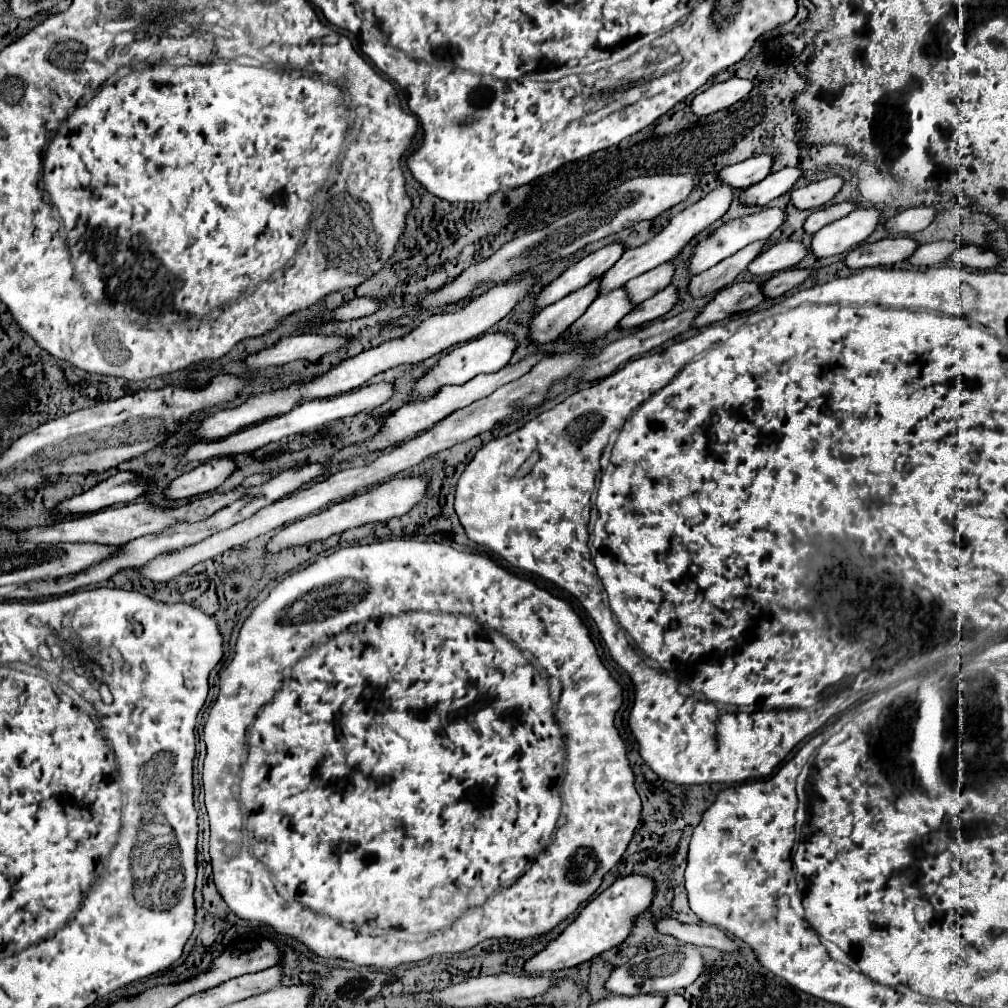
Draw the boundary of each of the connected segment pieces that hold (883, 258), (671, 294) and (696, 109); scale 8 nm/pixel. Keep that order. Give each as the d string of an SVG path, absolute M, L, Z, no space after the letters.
M886 238L874 244L862 244L846 256L846 266L852 270L870 266L896 266L906 262L918 248L912 238Z
M666 286L664 290L660 290L656 296L644 300L642 304L638 304L630 314L626 314L618 326L622 328L636 328L642 326L646 322L652 322L656 318L662 318L664 314L668 314L678 302L678 288L676 286Z
M730 78L726 82L712 84L706 92L700 92L692 100L692 112L698 116L708 116L712 112L724 110L736 104L738 100L742 100L744 96L748 96L750 90L752 90L752 82L742 78Z

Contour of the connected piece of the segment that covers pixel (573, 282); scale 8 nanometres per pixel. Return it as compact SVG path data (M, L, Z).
M614 240L606 246L602 246L600 250L588 254L586 258L582 258L580 262L572 264L560 278L556 278L550 286L546 286L538 298L536 298L536 306L544 308L560 298L564 298L566 294L586 286L586 282L602 276L608 272L608 268L624 254L626 246L622 240Z

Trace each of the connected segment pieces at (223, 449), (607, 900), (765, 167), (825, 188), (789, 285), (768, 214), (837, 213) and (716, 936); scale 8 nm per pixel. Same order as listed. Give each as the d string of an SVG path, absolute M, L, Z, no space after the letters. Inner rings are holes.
M378 382L378 384L368 384L364 388L358 388L358 390L352 390L352 392L346 392L346 394L340 394L340 396L332 396L332 398L322 398L322 400L310 400L310 402L302 402L298 406L294 406L290 412L282 414L282 416L274 416L270 420L264 420L264 422L258 422L254 426L248 426L236 434L230 434L228 438L222 438L222 440L216 440L216 442L196 442L192 444L186 452L184 452L184 458L186 462L206 462L206 460L212 460L212 458L222 458L222 456L238 456L238 454L246 454L246 452L254 452L266 444L272 444L272 442L280 442L284 438L290 438L290 436L296 436L300 432L306 432L306 430L312 430L316 426L322 426L322 424L330 424L334 420L340 420L340 418L346 418L346 416L354 416L358 412L368 412L368 410L374 410L378 406L382 406L384 402L388 402L392 398L396 390L396 384L394 382Z
M644 874L620 876L618 880L614 880L612 886L608 886L590 904L586 904L556 940L548 942L548 946L542 952L530 958L526 962L526 970L528 972L558 972L558 970L588 962L594 956L622 944L630 936L636 918L642 916L650 908L654 894L656 894L656 882L650 876L644 876Z
M760 154L754 158L748 158L744 162L738 162L734 166L724 168L718 178L722 182L728 182L734 188L748 188L752 184L756 184L758 180L764 180L770 172L772 172L772 164L774 164L774 156L772 154Z
M832 176L832 178L824 178L818 182L812 182L804 188L796 188L790 194L790 200L796 208L806 210L806 208L820 208L824 204L828 204L844 186L844 178L840 176Z
M794 268L794 270L786 270L786 272L780 272L776 276L772 276L768 282L762 284L762 290L768 298L778 298L778 296L784 296L786 292L790 292L792 288L800 286L806 278L810 278L816 270L800 270L800 268Z
M766 208L762 212L756 212L756 214L744 216L744 218L738 218L738 220L732 220L732 222L720 226L712 236L708 236L706 240L702 240L696 246L694 256L690 260L690 272L692 274L700 274L700 272L708 270L710 266L718 264L720 260L728 258L730 254L738 252L740 248L748 246L750 242L754 242L754 240L768 240L778 230L778 226L782 226L784 220L786 220L786 212L784 210L780 210L780 208Z
M840 202L840 204L834 204L834 206L828 206L828 208L822 208L822 210L816 210L808 216L808 220L804 222L804 230L810 232L810 234L816 234L820 228L824 228L826 224L838 220L838 218L844 218L846 214L850 214L852 210L856 210L856 204L854 202Z
M664 918L658 922L658 930L664 934L672 934L674 938L678 938L680 942L688 942L688 944L696 944L696 946L710 946L716 948L720 952L726 954L738 954L738 946L734 940L730 940L720 928L716 926L690 926L690 924L682 924L678 920L672 918Z

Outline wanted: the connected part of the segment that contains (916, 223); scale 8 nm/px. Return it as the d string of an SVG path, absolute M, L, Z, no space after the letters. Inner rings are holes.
M926 206L908 208L908 210L896 214L894 218L890 218L886 222L886 228L888 228L888 232L898 234L898 236L910 236L910 234L920 232L926 226L930 226L934 218L936 218L934 208L926 208Z

